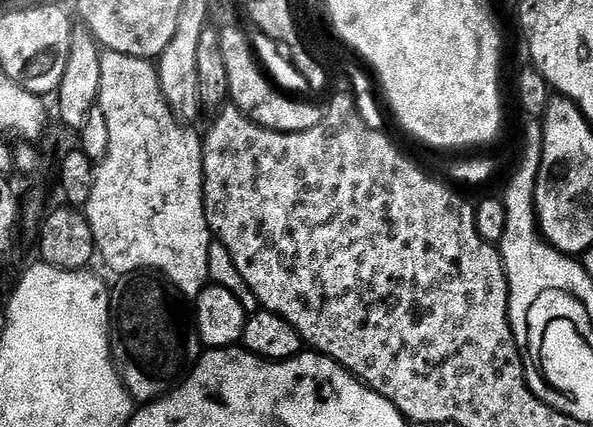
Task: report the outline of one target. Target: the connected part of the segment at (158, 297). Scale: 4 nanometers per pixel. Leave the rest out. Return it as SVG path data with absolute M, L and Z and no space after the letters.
M155 271L126 273L110 289L112 359L137 402L147 403L172 392L200 359L202 346L190 305L167 277Z

